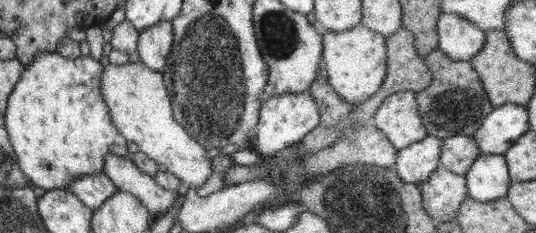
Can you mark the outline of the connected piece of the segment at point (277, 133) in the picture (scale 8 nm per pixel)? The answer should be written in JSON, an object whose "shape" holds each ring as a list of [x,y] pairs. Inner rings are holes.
{"shape":[[[305,93],[279,94],[267,97],[262,103],[253,141],[259,155],[268,158],[295,142],[300,142],[307,133],[320,124],[320,113],[312,95]]]}

